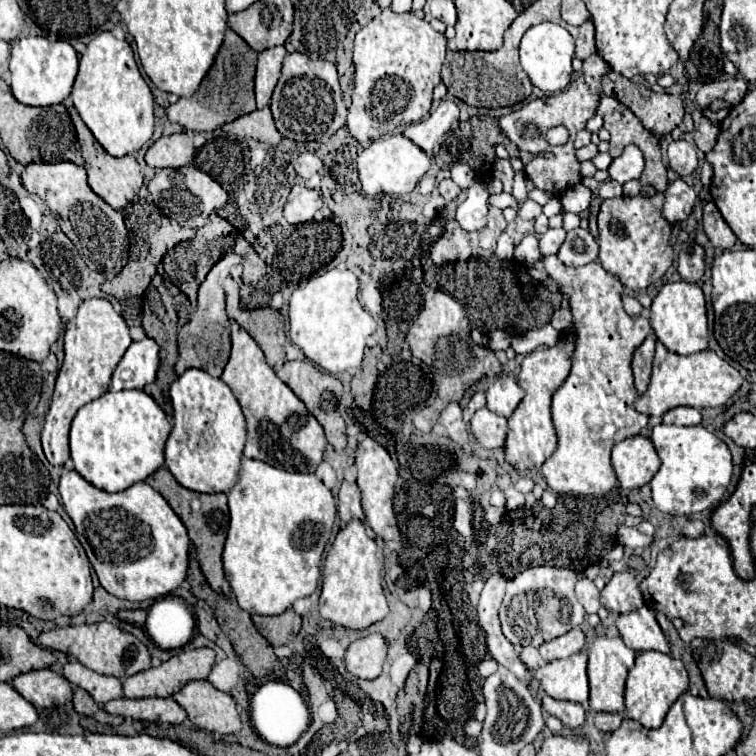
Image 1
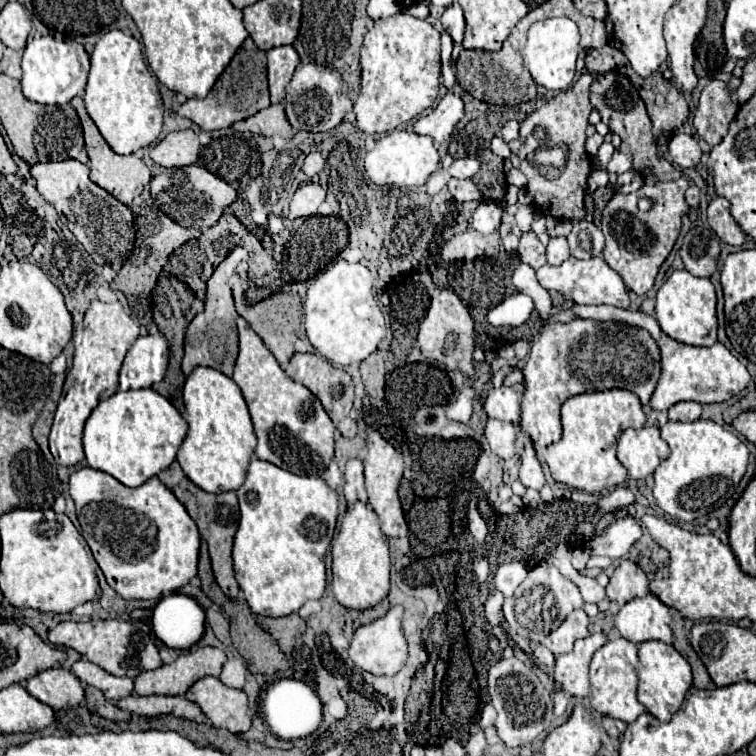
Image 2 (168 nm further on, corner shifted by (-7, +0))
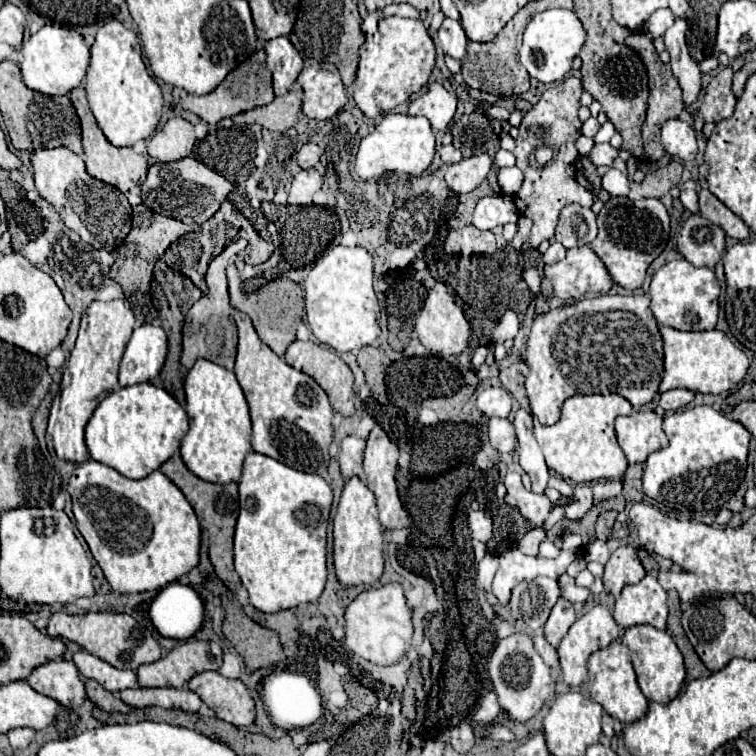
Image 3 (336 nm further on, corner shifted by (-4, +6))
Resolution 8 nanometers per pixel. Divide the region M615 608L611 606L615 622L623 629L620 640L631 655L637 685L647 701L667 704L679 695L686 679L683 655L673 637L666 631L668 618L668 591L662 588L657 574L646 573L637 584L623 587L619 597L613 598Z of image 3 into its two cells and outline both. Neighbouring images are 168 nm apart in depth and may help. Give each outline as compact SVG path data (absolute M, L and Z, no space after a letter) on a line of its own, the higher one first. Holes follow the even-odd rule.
M646 573L637 584L623 587L619 597L613 598L612 616L622 629L638 624L650 624L658 630L666 629L668 591L662 588L657 574Z
M638 624L624 629L620 640L629 648L637 685L647 701L667 704L679 695L687 681L686 668L681 651L666 629L658 630L650 624Z

